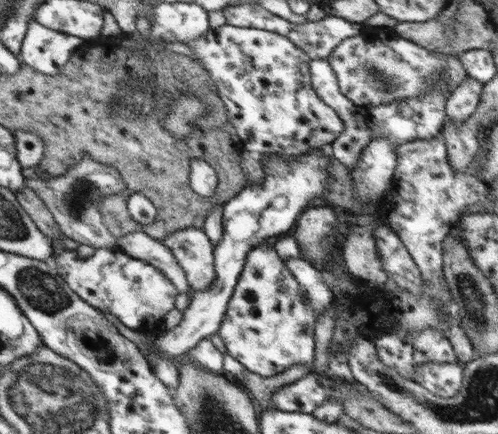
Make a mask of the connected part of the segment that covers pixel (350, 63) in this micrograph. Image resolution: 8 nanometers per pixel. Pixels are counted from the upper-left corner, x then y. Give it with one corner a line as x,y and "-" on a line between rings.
365,28
358,35
340,42
327,60
336,73
339,92
365,111
370,107
386,104
396,99
417,98
423,94
431,94
435,84
443,84
447,88
447,93
451,93
451,90
469,76
457,54
440,60
426,47
418,46
418,43
396,35
392,29

